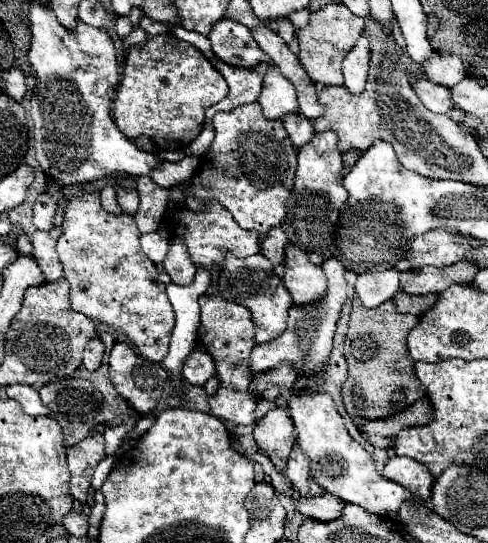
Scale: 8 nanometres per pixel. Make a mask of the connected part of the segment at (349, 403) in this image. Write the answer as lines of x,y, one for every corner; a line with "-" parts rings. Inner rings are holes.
353,297
349,315
349,331
345,339
345,359
349,363
349,377
343,383
343,405
355,425
371,419
385,419
401,413
425,395
423,385
417,381
413,361
405,345
409,331
419,323
411,313
397,313
391,301
367,309
361,299

